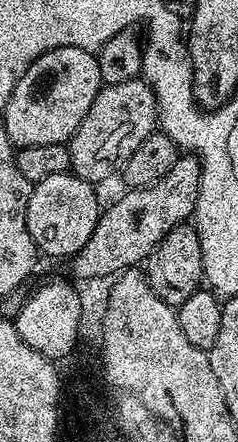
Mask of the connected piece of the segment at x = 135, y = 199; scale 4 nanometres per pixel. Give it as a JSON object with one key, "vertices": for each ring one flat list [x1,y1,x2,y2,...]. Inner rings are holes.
{"vertices":[[181,156,165,178,144,188,129,188,114,207,101,210,91,240,73,255,71,265,77,280,113,278,144,263,149,254,177,226,188,223,197,213,201,187,201,160,196,156]]}

